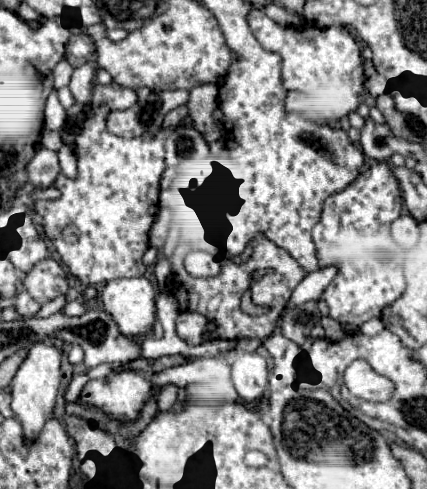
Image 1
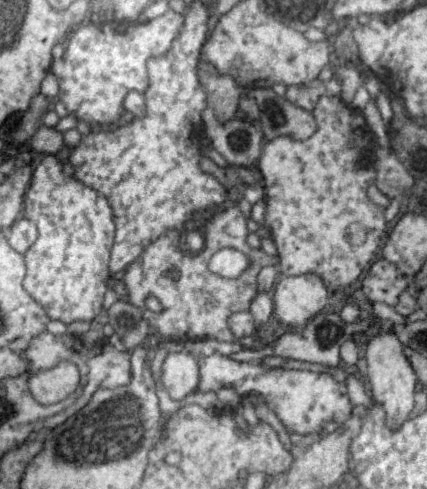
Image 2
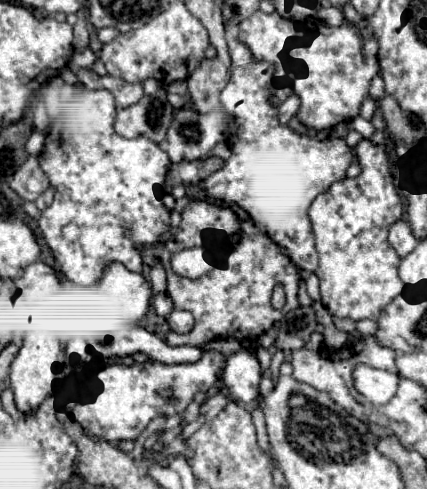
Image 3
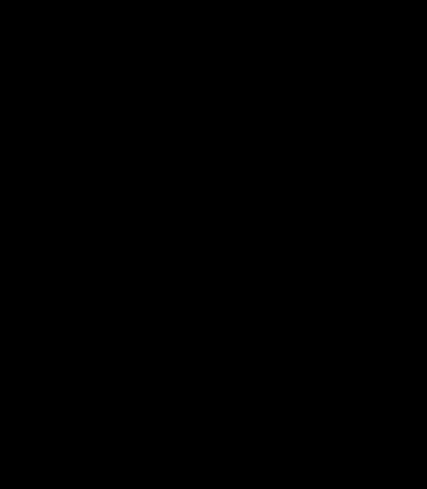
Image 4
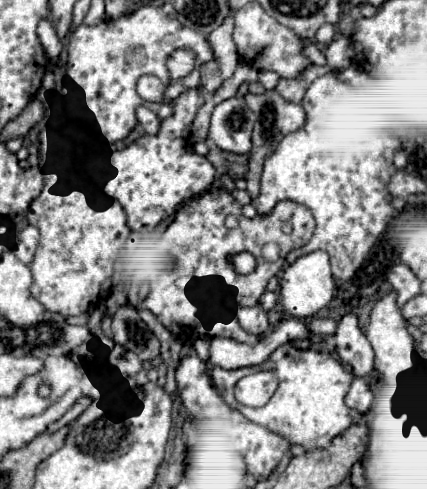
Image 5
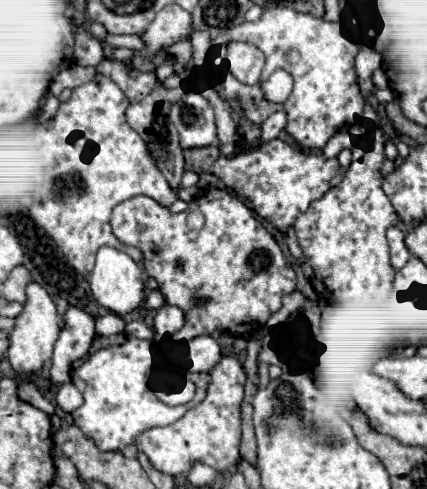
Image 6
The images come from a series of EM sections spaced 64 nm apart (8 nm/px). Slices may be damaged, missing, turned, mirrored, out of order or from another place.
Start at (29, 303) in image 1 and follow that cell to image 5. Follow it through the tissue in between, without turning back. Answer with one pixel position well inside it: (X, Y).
(420, 306)

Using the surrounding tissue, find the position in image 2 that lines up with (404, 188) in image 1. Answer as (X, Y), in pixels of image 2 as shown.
(22, 188)

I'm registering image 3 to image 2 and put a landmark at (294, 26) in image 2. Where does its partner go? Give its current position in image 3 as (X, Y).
(132, 26)

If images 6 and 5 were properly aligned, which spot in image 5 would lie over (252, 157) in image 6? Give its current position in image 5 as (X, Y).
(174, 157)

